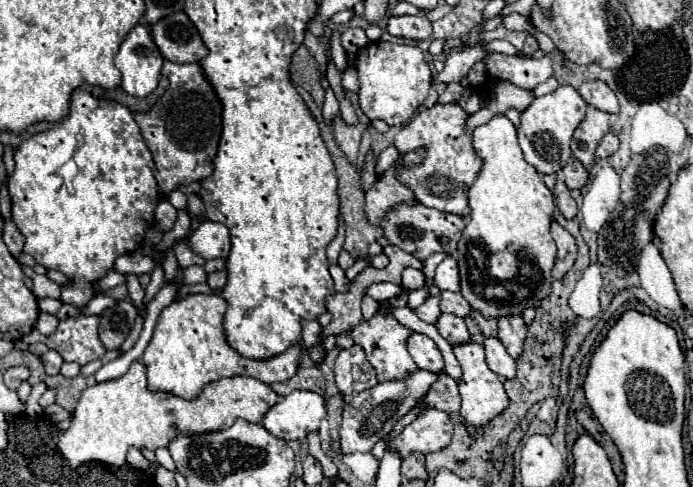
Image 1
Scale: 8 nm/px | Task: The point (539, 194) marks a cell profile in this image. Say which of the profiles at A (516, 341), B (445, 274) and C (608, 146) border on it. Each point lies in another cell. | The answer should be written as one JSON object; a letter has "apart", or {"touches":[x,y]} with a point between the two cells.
{"A":{"touches":[509,316]},"B":{"touches":[459,272]},"C":"apart"}

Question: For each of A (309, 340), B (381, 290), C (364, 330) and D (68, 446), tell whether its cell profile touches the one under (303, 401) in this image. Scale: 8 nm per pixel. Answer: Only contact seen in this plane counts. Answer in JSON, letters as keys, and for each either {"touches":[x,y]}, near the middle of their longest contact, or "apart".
{"A":"apart","B":"apart","C":"apart","D":{"touches":[268,409]}}

